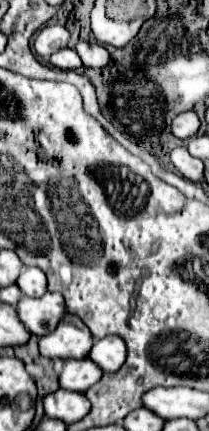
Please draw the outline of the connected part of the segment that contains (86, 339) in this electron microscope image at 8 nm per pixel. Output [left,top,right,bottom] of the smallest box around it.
[38,312,92,358]

